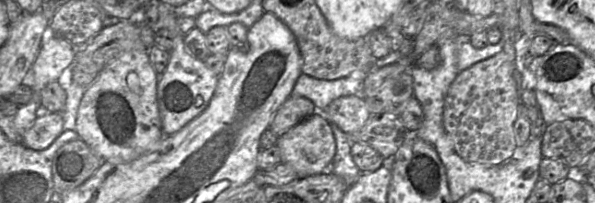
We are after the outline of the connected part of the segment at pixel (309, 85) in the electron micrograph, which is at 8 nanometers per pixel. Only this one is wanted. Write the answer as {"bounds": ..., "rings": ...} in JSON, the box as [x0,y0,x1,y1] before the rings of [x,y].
{"bounds":[291,71,367,112],"rings":[[[354,71],[336,80],[323,80],[301,74],[292,89],[291,96],[304,97],[313,102],[316,112],[323,112],[335,99],[362,93],[367,73]]]}

